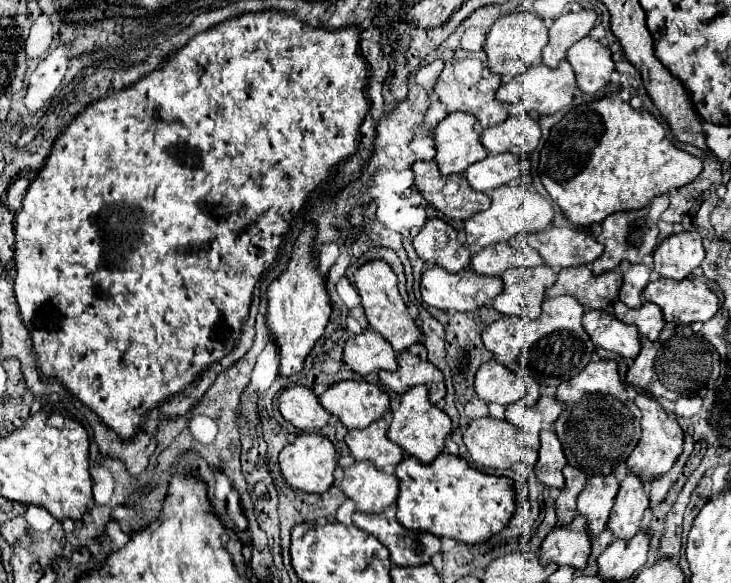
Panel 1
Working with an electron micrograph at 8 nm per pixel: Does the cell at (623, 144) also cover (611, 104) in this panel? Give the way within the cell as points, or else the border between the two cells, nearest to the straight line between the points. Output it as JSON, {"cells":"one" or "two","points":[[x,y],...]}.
{"cells":"one","points":[[623,133]]}

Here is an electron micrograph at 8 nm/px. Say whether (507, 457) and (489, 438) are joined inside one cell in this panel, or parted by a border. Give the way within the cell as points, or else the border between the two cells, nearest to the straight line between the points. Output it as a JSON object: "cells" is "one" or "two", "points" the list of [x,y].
{"cells":"one","points":[[500,459]]}

